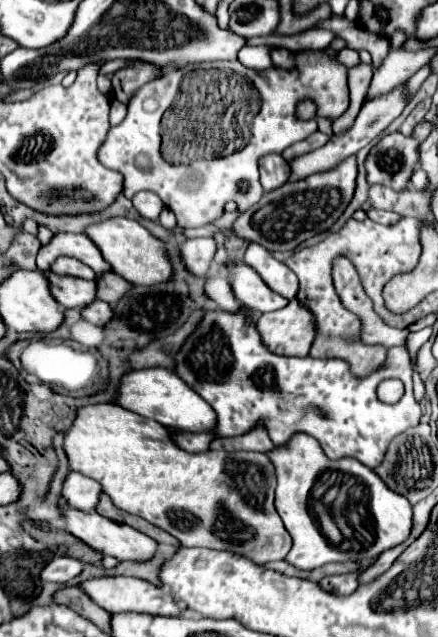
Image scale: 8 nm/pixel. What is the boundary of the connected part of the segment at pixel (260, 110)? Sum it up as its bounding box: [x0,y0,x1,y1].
[99,51,349,227]

